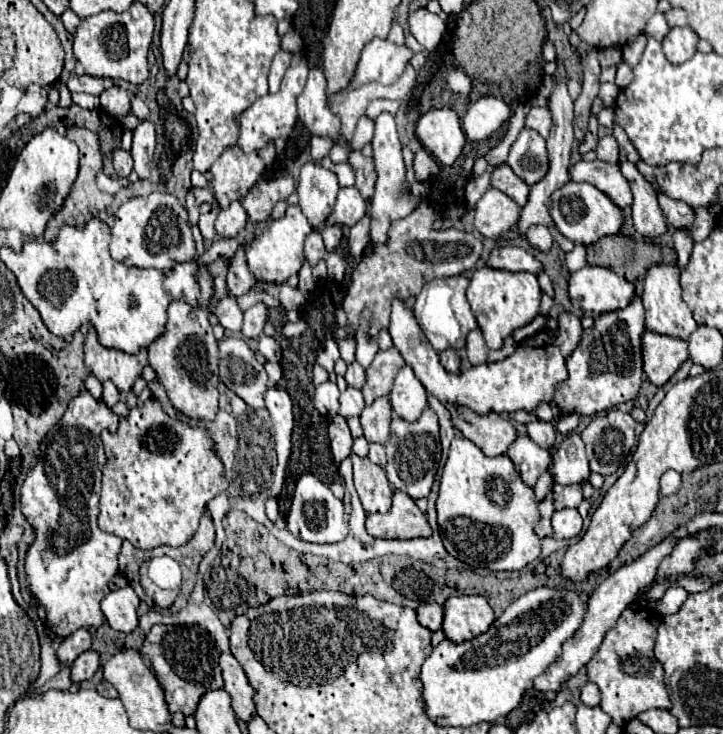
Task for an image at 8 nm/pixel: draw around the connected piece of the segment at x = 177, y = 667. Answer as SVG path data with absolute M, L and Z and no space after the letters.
M156 624L146 634L146 640L140 648L144 662L156 674L158 684L166 694L170 712L194 714L200 696L212 688L222 688L222 676L218 666L218 652L210 642L208 632L196 626L174 626L174 624Z

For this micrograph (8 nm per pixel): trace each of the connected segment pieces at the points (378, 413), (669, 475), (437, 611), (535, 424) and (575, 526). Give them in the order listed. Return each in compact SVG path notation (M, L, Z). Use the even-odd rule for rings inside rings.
M380 398L372 406L366 406L360 414L360 424L364 428L364 438L366 442L378 442L384 444L390 434L390 400Z
M668 470L660 480L660 498L666 498L678 492L678 488L680 488L680 474L674 470Z
M428 602L428 604L420 604L416 608L416 614L418 614L418 622L428 628L428 630L440 630L440 620L444 616L444 610L440 604L434 604L434 602Z
M532 420L532 422L526 424L526 432L542 448L552 448L554 446L554 440L556 440L554 424L548 424L548 422L542 422L542 420Z
M564 508L556 510L552 516L552 528L554 528L554 538L574 538L582 530L582 518L576 508Z

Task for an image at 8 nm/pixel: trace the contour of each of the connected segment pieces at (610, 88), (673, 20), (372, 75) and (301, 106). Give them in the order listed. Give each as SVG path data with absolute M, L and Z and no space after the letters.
M606 82L606 84L602 84L602 86L600 86L598 98L604 102L604 106L606 106L606 108L612 108L612 106L614 106L618 90L620 90L620 88L618 88L616 84L610 84L610 82Z
M670 8L666 12L666 20L668 20L670 26L688 26L688 16L680 8Z
M374 38L364 46L364 52L360 56L356 74L350 88L356 88L360 84L368 82L380 82L380 84L392 84L400 78L404 68L410 64L410 58L414 52L404 44L398 46L390 40Z
M320 68L310 70L304 92L298 96L298 118L312 134L338 140L340 120L328 108L326 78Z

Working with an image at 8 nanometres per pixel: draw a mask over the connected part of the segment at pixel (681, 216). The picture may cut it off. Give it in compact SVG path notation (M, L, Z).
M658 192L658 200L660 200L660 208L662 208L670 226L674 226L676 230L690 230L692 228L692 222L696 216L692 206L672 200L672 198L664 196L662 192Z

